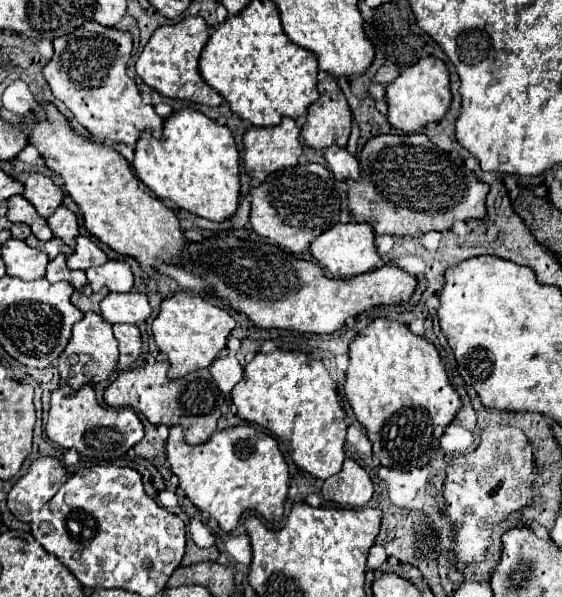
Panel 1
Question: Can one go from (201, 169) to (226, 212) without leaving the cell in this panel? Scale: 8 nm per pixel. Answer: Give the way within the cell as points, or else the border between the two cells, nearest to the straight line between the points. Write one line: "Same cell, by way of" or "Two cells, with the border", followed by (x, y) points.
Same cell, by way of (217, 173), (228, 205)

